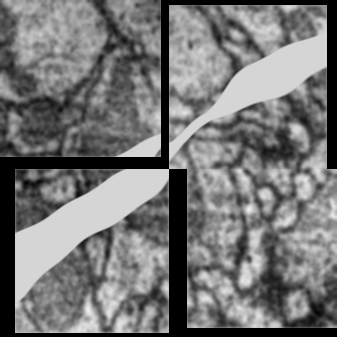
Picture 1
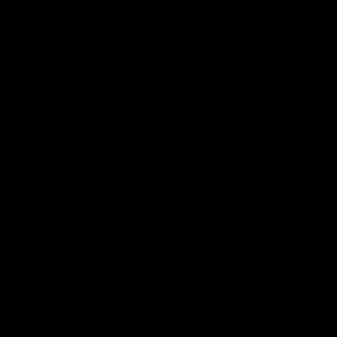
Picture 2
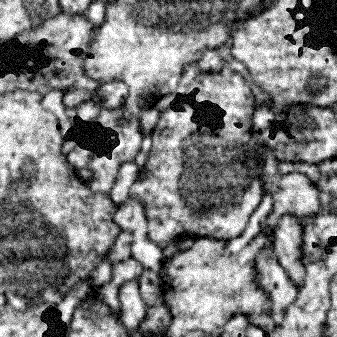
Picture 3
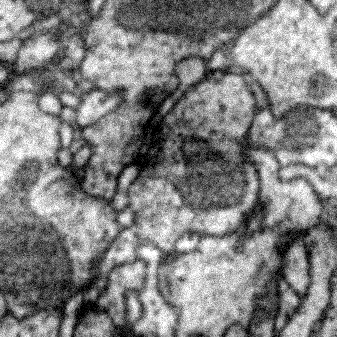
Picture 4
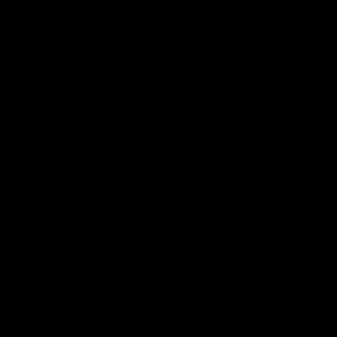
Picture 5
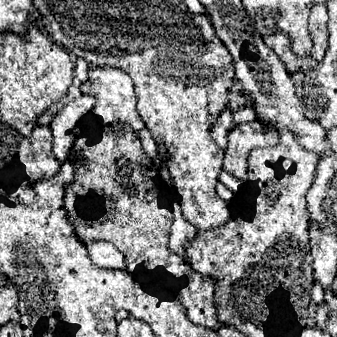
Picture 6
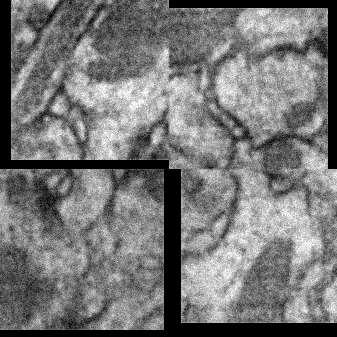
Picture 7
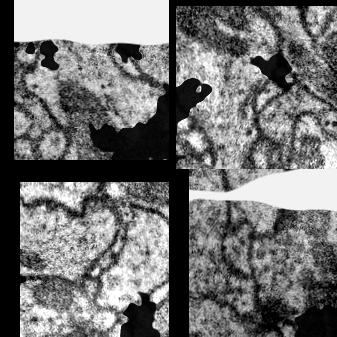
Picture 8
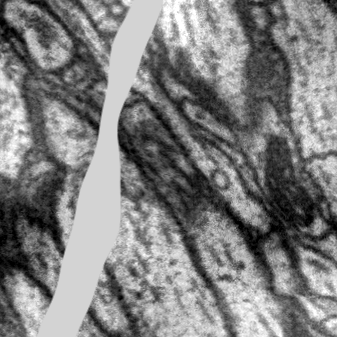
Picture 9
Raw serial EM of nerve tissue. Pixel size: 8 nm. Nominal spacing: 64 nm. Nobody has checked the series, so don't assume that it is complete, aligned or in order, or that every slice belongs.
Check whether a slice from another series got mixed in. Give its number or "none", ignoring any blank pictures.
9

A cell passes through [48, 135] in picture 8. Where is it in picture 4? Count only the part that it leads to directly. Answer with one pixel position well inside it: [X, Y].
[296, 263]

